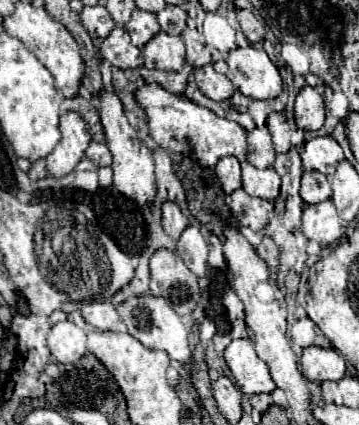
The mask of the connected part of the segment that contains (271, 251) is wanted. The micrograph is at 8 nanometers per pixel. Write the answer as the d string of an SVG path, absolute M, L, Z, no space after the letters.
M262 238L262 244L256 248L256 252L266 260L272 272L278 270L278 246L272 242L272 238Z

